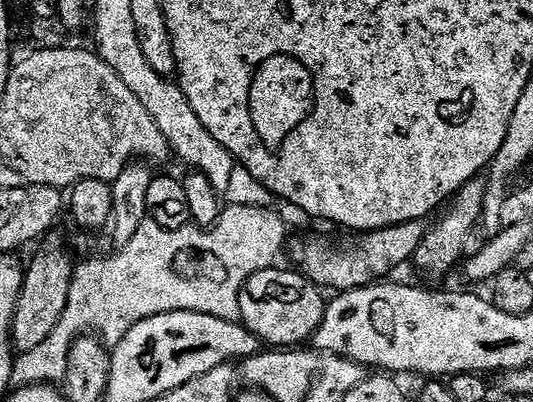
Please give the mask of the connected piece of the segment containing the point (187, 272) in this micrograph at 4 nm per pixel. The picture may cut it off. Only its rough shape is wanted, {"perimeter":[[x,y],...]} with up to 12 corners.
{"perimeter":[[225,205],[77,261],[59,329],[115,344],[179,310],[234,322],[288,230]]}

